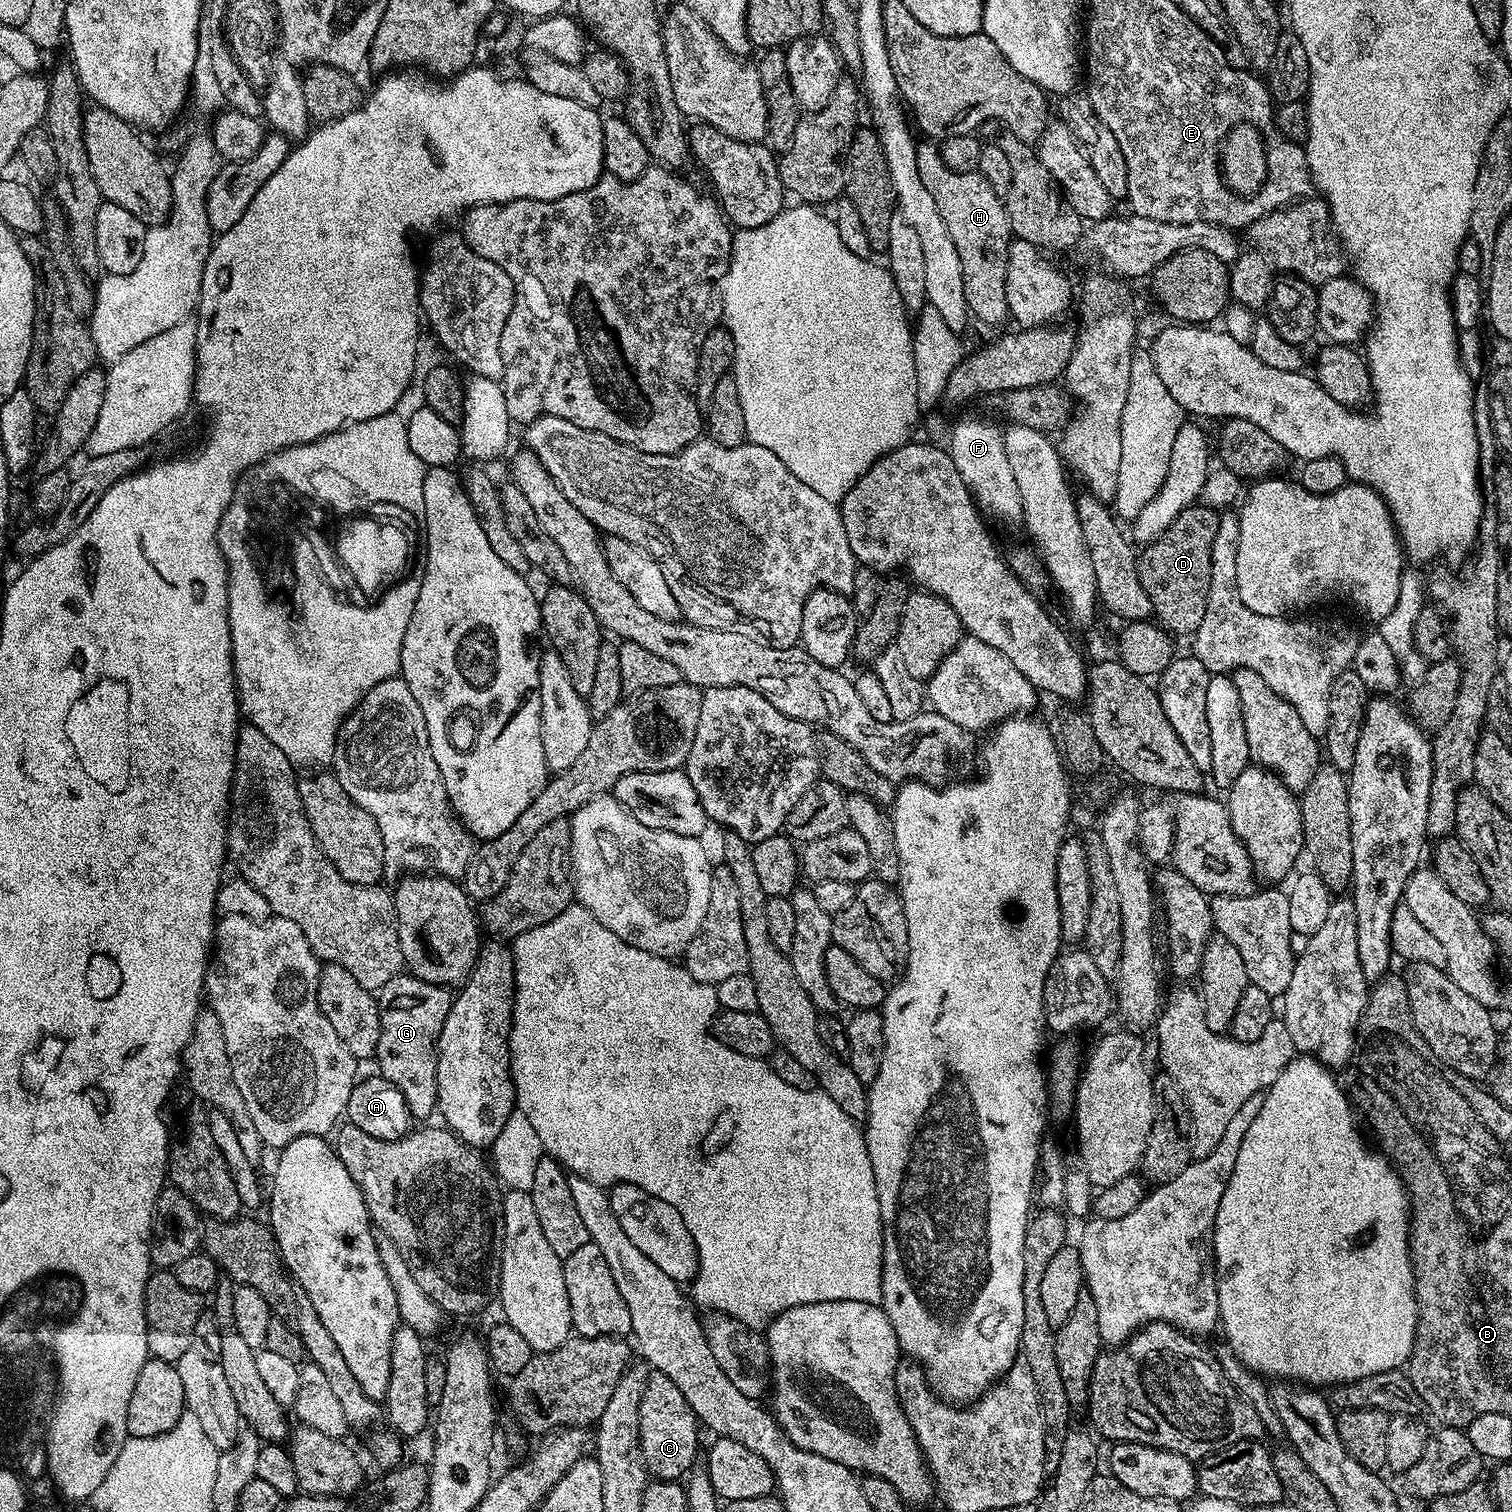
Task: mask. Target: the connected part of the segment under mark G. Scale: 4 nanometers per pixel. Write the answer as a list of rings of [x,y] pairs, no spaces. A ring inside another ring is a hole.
[[[411,974],[390,978],[390,982],[378,990],[380,1033],[374,1064],[380,1067],[377,1068],[379,1075],[402,1090],[402,1098],[406,1098],[406,1106],[416,1122],[427,1121],[424,1119],[438,1108],[436,1043],[442,1026],[446,1026],[446,1014],[450,1014],[453,999],[453,993],[445,985],[431,984]]]

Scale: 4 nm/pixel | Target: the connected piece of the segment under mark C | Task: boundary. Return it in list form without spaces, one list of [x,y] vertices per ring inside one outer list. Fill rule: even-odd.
[[[649,1371],[646,1388],[642,1390],[642,1400],[638,1406],[638,1426],[640,1453],[649,1477],[676,1482],[693,1471],[692,1463],[696,1460],[696,1447],[700,1444],[702,1428],[690,1402],[686,1402],[682,1390],[678,1390],[678,1386],[674,1386],[666,1374]]]

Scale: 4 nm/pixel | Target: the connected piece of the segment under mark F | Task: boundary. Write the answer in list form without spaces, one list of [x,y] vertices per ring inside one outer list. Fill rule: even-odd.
[[[985,419],[964,420],[957,428],[953,427],[947,450],[952,455],[954,466],[958,466],[958,474],[962,474],[962,482],[966,482],[971,490],[973,500],[989,517],[1019,521],[1024,514],[1022,498],[1018,494],[1018,481],[1014,479],[1010,458],[1006,458],[1004,433],[991,424],[991,419]]]

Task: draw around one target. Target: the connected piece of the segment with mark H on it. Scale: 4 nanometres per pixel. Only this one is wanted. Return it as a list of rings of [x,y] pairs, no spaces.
[[[917,143],[916,157],[918,174],[926,190],[930,190],[934,203],[938,205],[938,214],[942,214],[942,219],[950,229],[954,247],[958,249],[958,259],[962,261],[962,286],[966,290],[969,313],[984,324],[1007,321],[1006,266],[1008,248],[1014,237],[1005,201],[994,194],[994,190],[990,190],[990,182],[986,182],[979,172],[950,170],[950,166],[942,162],[942,154],[935,143]]]

